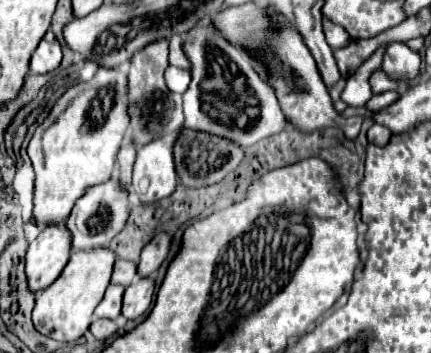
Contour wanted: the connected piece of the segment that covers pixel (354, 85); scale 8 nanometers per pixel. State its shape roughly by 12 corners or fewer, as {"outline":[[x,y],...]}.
{"outline":[[380,46],[342,92],[348,106],[366,106],[372,98],[368,74],[380,68],[386,48]]}

